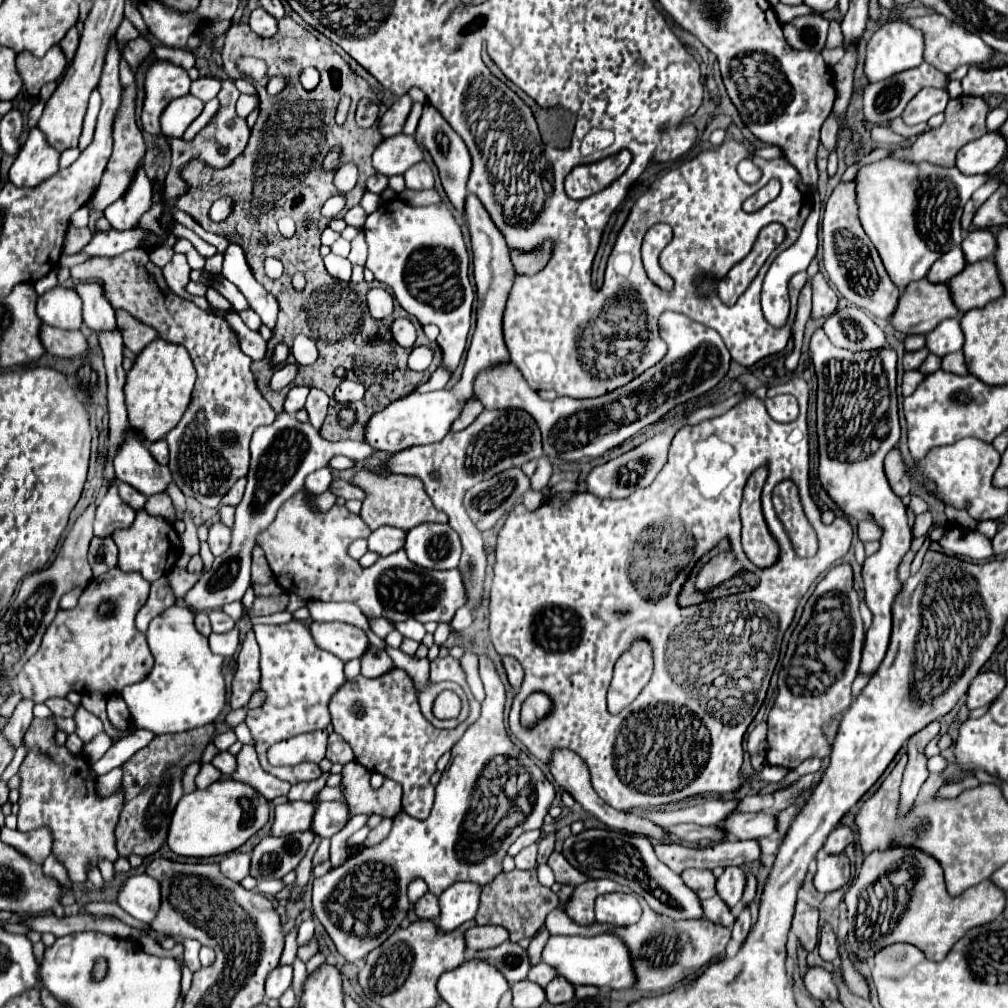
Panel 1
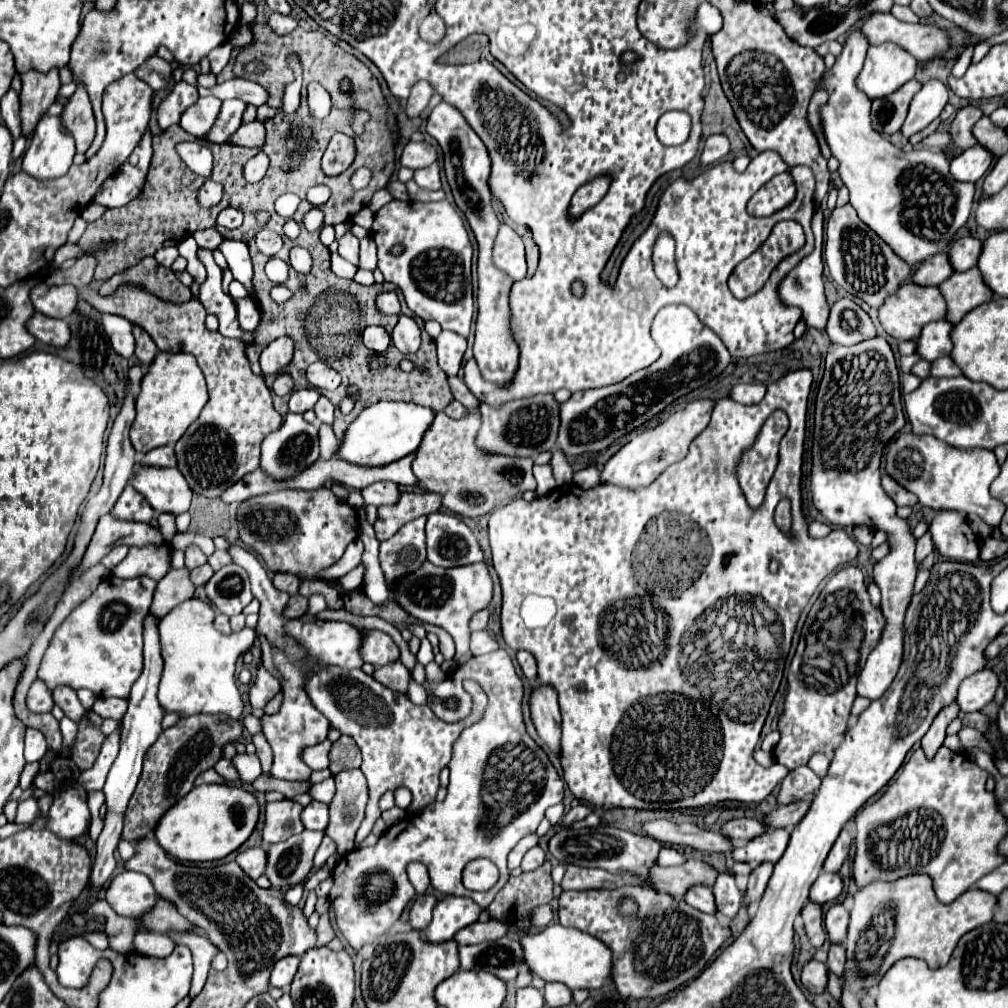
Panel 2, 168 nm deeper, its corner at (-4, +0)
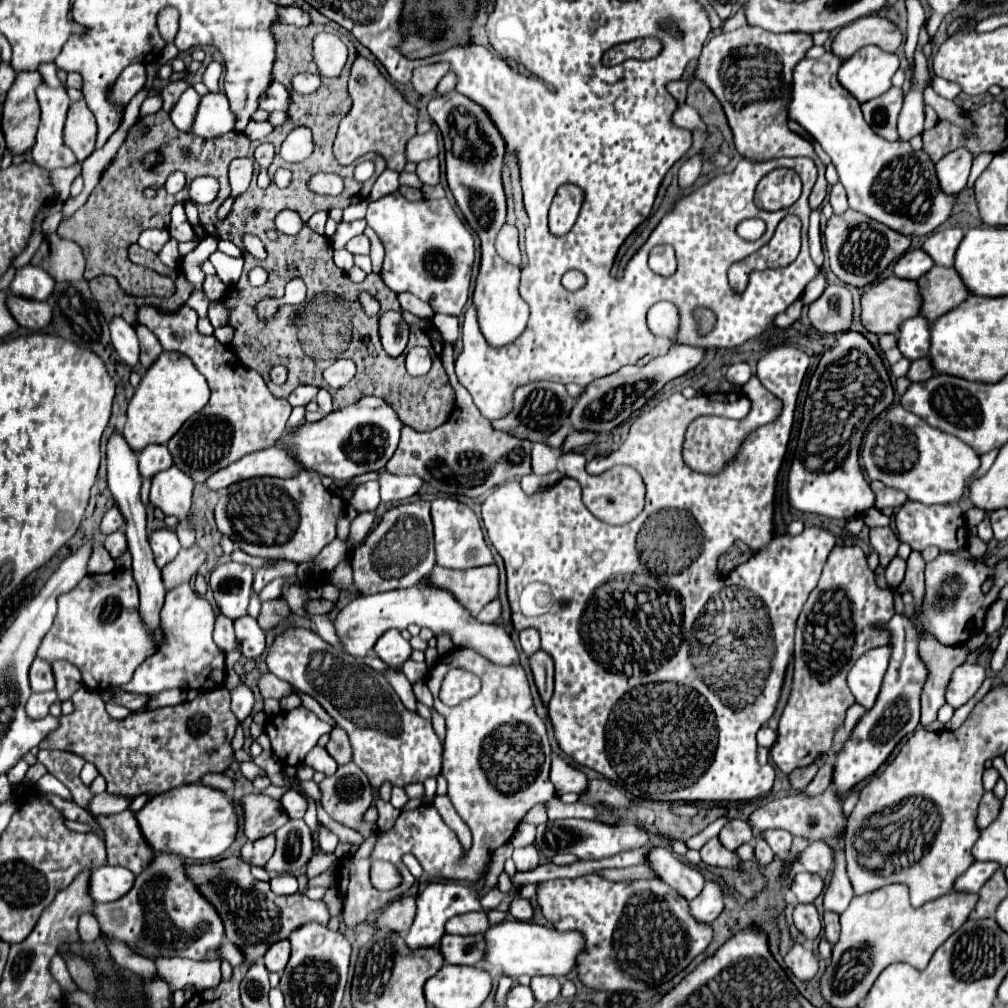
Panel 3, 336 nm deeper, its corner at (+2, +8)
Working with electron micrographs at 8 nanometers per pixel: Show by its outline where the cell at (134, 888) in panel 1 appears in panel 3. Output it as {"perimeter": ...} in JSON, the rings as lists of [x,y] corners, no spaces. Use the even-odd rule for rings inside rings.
{"perimeter":[[[101,866],[89,880],[89,896],[95,902],[113,902],[125,896],[133,886],[133,872],[123,866]]]}

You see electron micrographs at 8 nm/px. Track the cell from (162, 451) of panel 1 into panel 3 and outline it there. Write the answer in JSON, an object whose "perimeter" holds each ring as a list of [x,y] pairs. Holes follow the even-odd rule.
{"perimeter":[[[151,444],[139,452],[139,472],[143,478],[153,478],[157,472],[163,472],[171,466],[173,460],[165,444]]]}

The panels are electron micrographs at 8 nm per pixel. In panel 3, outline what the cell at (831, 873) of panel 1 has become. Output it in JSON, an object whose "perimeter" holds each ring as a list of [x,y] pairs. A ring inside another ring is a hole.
{"perimeter":[[[801,872],[791,880],[791,892],[797,896],[799,902],[807,904],[813,902],[823,890],[823,880],[817,874],[809,874],[809,872]]]}

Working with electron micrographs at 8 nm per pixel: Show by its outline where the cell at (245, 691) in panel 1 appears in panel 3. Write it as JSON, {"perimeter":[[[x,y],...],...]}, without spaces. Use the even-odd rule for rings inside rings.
{"perimeter":[[[273,674],[261,676],[261,680],[259,680],[259,690],[261,690],[263,698],[277,698],[277,700],[295,694],[295,688],[291,688],[289,682],[279,680],[279,678],[273,676]]]}

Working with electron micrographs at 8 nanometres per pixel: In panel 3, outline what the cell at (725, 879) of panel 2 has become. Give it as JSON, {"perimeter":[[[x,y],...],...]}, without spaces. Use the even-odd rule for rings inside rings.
{"perimeter":[[[707,882],[701,894],[689,902],[689,912],[697,922],[711,924],[723,910],[723,892],[717,882]]]}

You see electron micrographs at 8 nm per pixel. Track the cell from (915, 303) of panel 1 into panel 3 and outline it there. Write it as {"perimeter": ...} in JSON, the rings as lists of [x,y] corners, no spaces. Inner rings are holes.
{"perimeter":[[[889,276],[889,278],[881,280],[879,284],[871,286],[867,292],[863,292],[863,296],[861,296],[861,322],[867,332],[897,334],[901,322],[917,316],[919,308],[921,308],[921,296],[917,290],[917,282]]]}

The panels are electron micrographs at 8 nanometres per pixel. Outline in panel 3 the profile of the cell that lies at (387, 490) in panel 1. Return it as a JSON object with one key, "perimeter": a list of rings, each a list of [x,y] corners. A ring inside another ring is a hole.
{"perimeter":[[[445,344],[441,352],[443,368],[449,376],[449,382],[457,394],[455,410],[449,420],[429,434],[421,434],[409,426],[401,428],[401,442],[393,458],[387,462],[387,472],[425,472],[423,478],[431,482],[439,492],[451,496],[469,496],[479,498],[489,488],[495,488],[507,480],[519,480],[531,474],[531,442],[515,438],[509,432],[495,430],[487,418],[481,416],[479,408],[473,404],[471,394],[459,384],[453,370],[453,346]]]}

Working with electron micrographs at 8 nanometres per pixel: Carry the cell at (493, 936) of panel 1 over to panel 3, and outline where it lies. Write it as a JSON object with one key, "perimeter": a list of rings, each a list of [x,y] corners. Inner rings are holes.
{"perimeter":[[[469,912],[469,914],[459,914],[457,918],[451,918],[445,924],[445,932],[447,934],[481,934],[489,928],[487,922],[487,914],[485,912]]]}

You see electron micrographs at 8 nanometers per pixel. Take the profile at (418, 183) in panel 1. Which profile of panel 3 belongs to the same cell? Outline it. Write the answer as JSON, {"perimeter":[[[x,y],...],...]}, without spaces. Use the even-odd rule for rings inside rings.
{"perimeter":[[[431,158],[431,160],[423,160],[417,164],[417,176],[423,184],[439,184],[441,178],[441,166],[439,166],[439,158]]]}

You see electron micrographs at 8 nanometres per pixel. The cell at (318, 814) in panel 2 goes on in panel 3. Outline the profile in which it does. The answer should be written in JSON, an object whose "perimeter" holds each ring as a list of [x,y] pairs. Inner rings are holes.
{"perimeter":[[[287,790],[279,802],[281,802],[281,808],[287,812],[289,818],[303,818],[305,816],[307,800],[301,794],[297,794],[295,790]]]}

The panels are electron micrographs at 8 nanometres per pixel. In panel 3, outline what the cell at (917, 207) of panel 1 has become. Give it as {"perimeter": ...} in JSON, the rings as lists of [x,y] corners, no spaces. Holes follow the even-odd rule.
{"perimeter":[[[825,52],[821,58],[805,58],[793,68],[793,94],[787,108],[789,120],[801,124],[829,154],[847,190],[849,208],[911,238],[931,234],[949,218],[955,196],[941,194],[935,164],[923,150],[913,150],[907,142],[885,142],[873,134],[863,120],[861,104],[837,82],[839,66],[841,60]]]}

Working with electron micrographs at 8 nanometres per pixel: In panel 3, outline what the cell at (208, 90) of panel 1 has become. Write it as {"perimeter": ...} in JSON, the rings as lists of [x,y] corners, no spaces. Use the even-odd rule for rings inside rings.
{"perimeter":[[[273,82],[273,86],[269,86],[265,98],[261,98],[261,108],[267,112],[275,112],[275,110],[289,112],[289,104],[291,104],[289,90],[279,82]]]}

